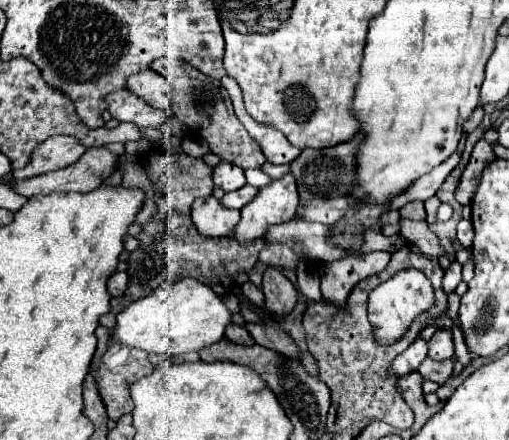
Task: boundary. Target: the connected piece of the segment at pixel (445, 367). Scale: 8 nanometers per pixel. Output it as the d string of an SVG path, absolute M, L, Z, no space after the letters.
M426 357L426 359L420 363L418 371L420 371L420 375L422 375L424 379L434 381L434 383L438 383L438 385L444 385L446 379L448 379L448 375L450 375L452 369L454 369L454 363L456 363L456 359L436 361L436 359Z

